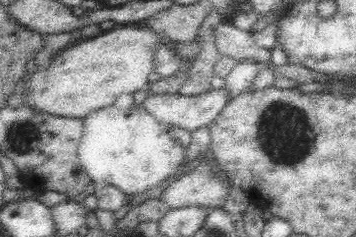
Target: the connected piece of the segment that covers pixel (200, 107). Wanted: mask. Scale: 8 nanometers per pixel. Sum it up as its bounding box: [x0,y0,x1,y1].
[142,87,228,133]

